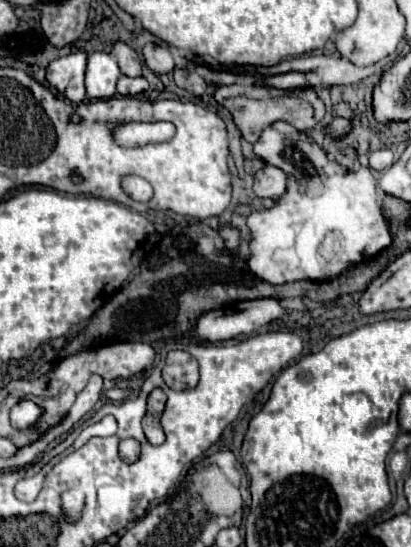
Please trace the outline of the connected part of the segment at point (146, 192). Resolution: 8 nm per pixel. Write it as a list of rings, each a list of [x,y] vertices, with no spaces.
[[[127,176],[123,178],[123,190],[137,202],[149,202],[153,198],[153,188],[147,180],[139,176]]]

